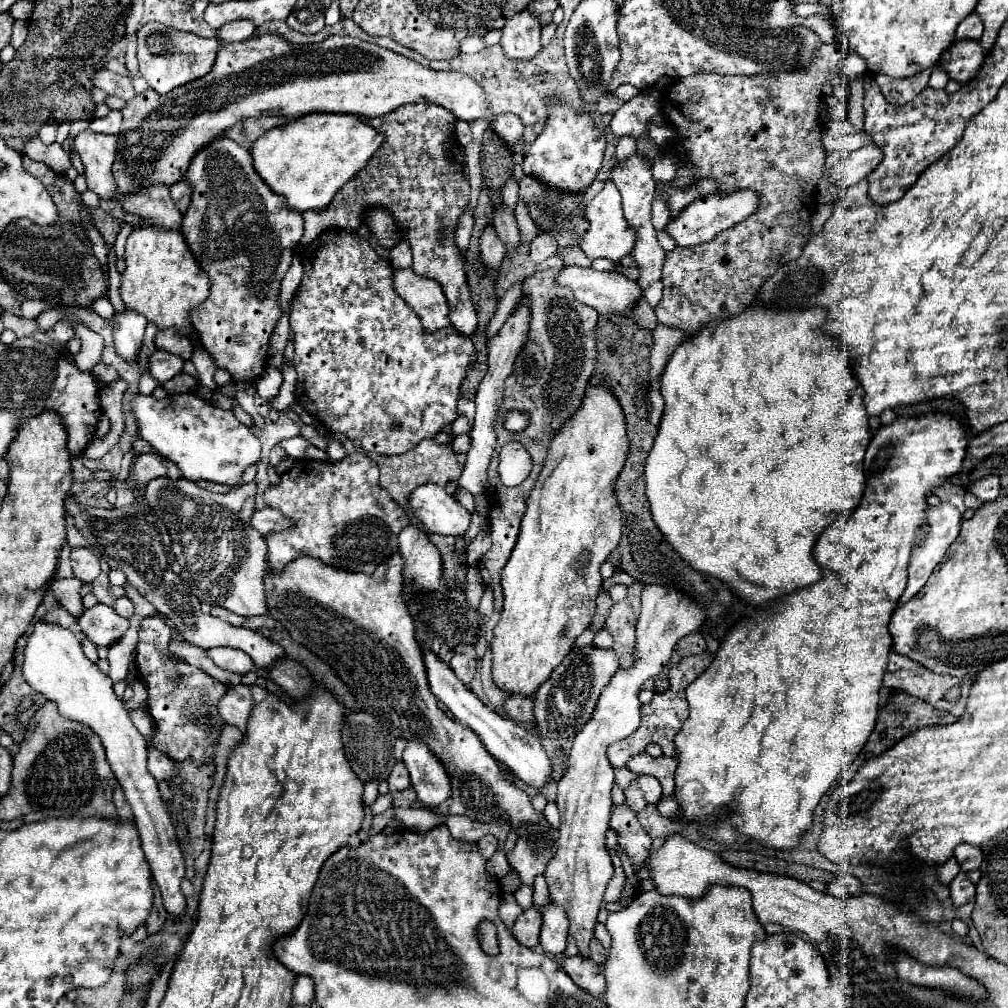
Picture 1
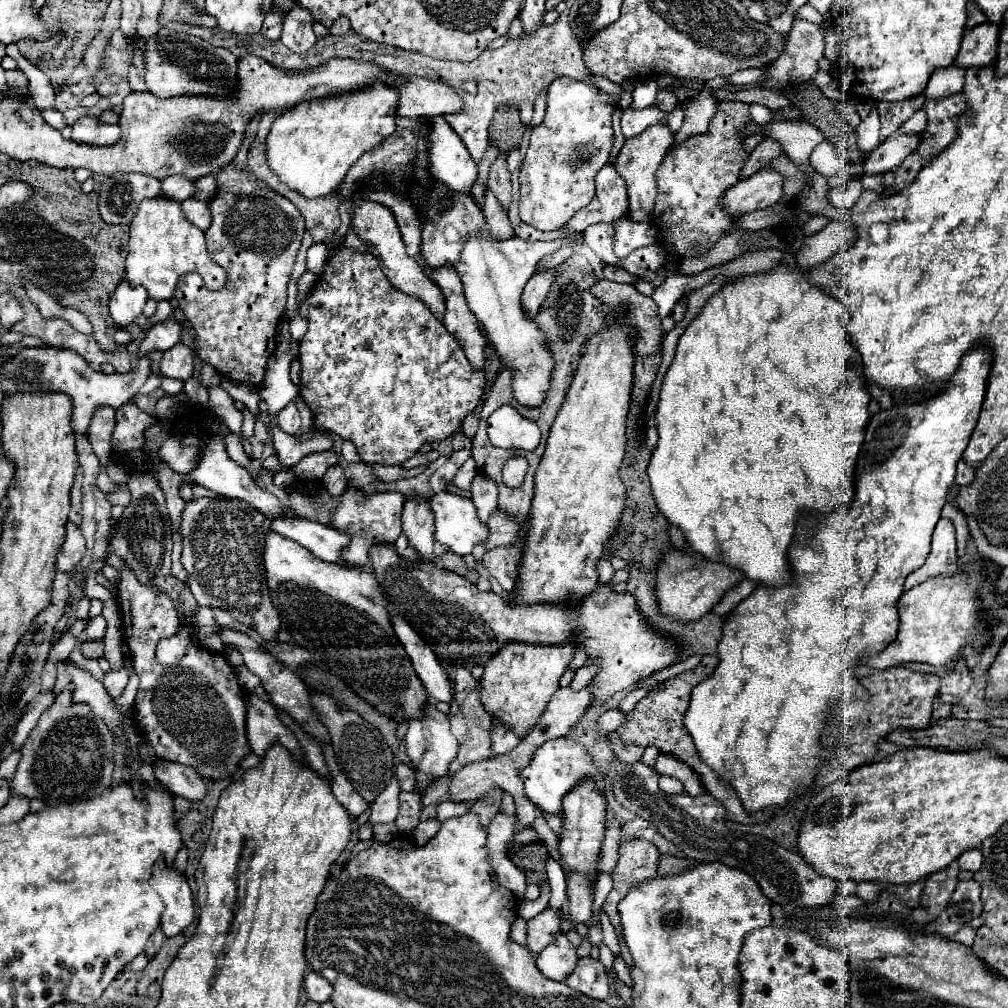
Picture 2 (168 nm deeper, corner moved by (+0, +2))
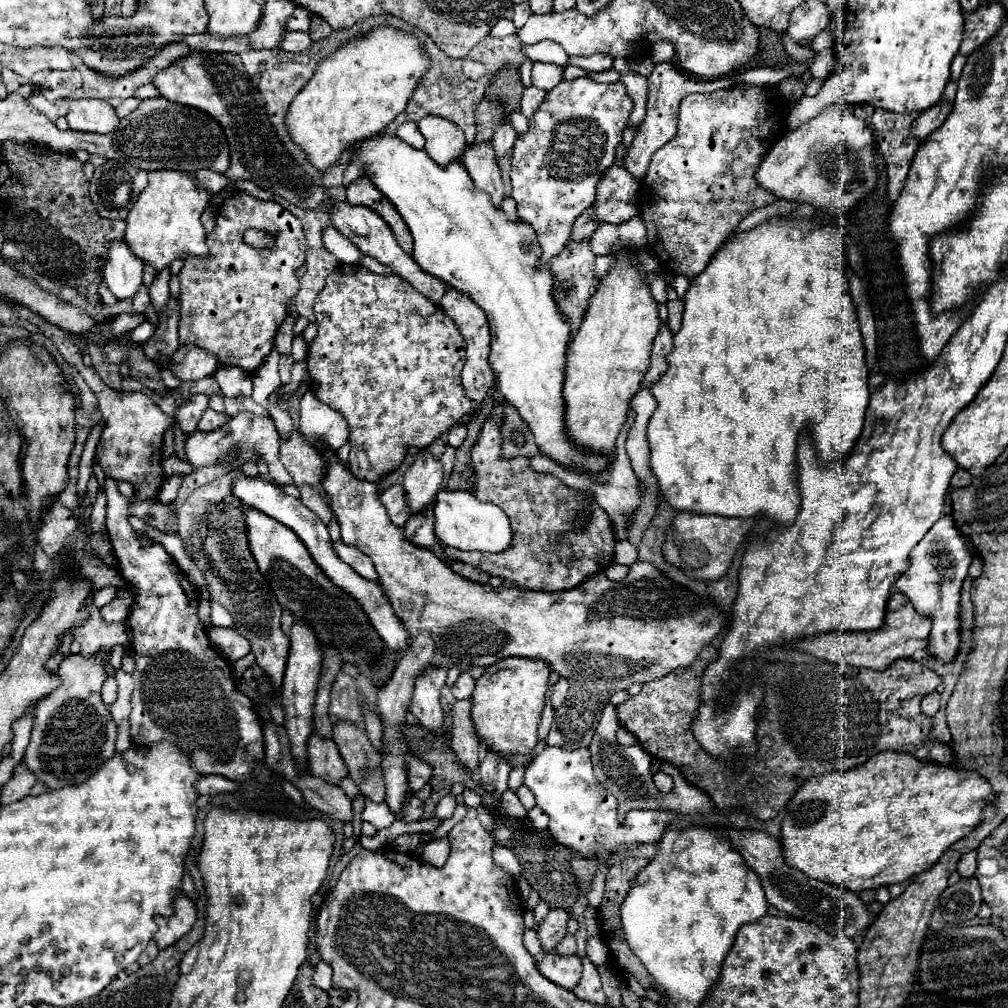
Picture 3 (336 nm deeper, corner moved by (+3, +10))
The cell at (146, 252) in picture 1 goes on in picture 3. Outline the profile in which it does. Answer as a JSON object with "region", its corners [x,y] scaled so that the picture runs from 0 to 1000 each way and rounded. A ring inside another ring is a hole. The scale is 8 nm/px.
{"region":[[[159,170],[149,172],[147,186],[139,191],[137,199],[125,215],[125,243],[145,263],[151,263],[157,271],[179,255],[206,255],[204,229],[198,221],[198,211],[206,203],[208,189],[194,184],[187,172]]]}

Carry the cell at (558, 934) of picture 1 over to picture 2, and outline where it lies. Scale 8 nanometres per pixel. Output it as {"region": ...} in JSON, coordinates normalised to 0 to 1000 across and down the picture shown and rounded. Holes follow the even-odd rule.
{"region":[[[555,926],[555,930],[551,930],[551,936],[535,945],[533,959],[541,969],[549,973],[561,973],[568,965],[572,951],[574,949],[570,945],[570,939],[564,936],[561,926]]]}

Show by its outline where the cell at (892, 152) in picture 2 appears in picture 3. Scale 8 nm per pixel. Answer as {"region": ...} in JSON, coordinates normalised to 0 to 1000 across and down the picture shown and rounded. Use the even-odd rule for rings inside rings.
{"region":[[[931,102],[925,108],[919,108],[917,112],[913,112],[911,118],[907,118],[905,122],[905,134],[917,140],[927,128],[931,128],[937,122],[942,108],[944,108],[944,102]]]}

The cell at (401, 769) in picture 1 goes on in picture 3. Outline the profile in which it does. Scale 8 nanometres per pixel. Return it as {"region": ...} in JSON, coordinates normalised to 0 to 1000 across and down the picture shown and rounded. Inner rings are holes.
{"region":[[[405,751],[405,781],[409,787],[419,783],[425,777],[427,769],[429,769],[429,763],[425,757],[421,757],[413,751]]]}

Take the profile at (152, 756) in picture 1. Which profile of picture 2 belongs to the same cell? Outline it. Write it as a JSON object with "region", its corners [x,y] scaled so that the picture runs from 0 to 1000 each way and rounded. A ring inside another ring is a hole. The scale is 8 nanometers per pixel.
{"region":[[[154,755],[152,767],[166,783],[170,783],[178,791],[184,791],[188,795],[199,795],[205,789],[205,777],[199,775],[199,771],[188,761],[168,755]]]}

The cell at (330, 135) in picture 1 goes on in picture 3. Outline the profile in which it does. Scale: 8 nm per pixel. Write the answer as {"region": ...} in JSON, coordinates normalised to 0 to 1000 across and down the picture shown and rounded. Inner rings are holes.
{"region":[[[373,27],[365,37],[345,43],[315,64],[312,76],[286,106],[282,118],[286,134],[304,152],[304,158],[323,172],[345,146],[375,134],[401,110],[425,64],[425,55],[417,49],[413,37]]]}

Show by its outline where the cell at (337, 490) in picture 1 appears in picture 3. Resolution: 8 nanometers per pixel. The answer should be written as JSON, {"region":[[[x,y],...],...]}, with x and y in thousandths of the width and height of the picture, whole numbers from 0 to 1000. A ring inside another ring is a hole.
{"region":[[[389,481],[389,483],[381,485],[381,487],[377,489],[377,497],[379,497],[379,501],[383,503],[383,507],[385,507],[385,511],[387,511],[387,517],[389,517],[391,521],[399,523],[399,521],[405,517],[407,509],[405,509],[405,505],[403,505],[399,481]]]}

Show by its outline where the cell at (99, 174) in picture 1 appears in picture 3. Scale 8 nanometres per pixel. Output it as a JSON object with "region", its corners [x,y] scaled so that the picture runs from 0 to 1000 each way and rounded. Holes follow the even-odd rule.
{"region":[[[75,98],[69,100],[69,110],[65,114],[69,128],[87,132],[111,132],[117,126],[117,116],[113,108],[99,98]]]}

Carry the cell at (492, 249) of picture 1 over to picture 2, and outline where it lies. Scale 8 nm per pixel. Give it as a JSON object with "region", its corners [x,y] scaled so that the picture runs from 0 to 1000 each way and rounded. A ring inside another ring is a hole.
{"region":[[[483,188],[481,191],[481,201],[479,201],[479,211],[483,217],[483,225],[487,229],[487,235],[499,239],[499,237],[507,237],[509,235],[509,225],[505,221],[503,209],[497,205],[497,201],[493,199],[491,191]]]}

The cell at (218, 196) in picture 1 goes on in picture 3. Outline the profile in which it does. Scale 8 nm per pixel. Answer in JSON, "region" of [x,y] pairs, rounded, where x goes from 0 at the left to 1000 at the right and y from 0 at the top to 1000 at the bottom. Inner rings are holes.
{"region":[[[234,191],[226,195],[218,211],[214,215],[212,229],[204,233],[204,241],[208,247],[206,257],[185,255],[183,265],[177,271],[179,277],[179,340],[190,340],[200,344],[202,348],[216,354],[218,362],[232,362],[246,370],[252,370],[266,350],[272,344],[272,332],[280,318],[284,316],[284,303],[288,295],[296,291],[296,277],[292,269],[302,263],[304,257],[304,235],[300,227],[300,219],[292,215],[286,207],[276,203],[274,199],[258,199],[246,191]],[[244,227],[256,227],[270,233],[270,245],[250,245],[242,241],[240,233]]]}

